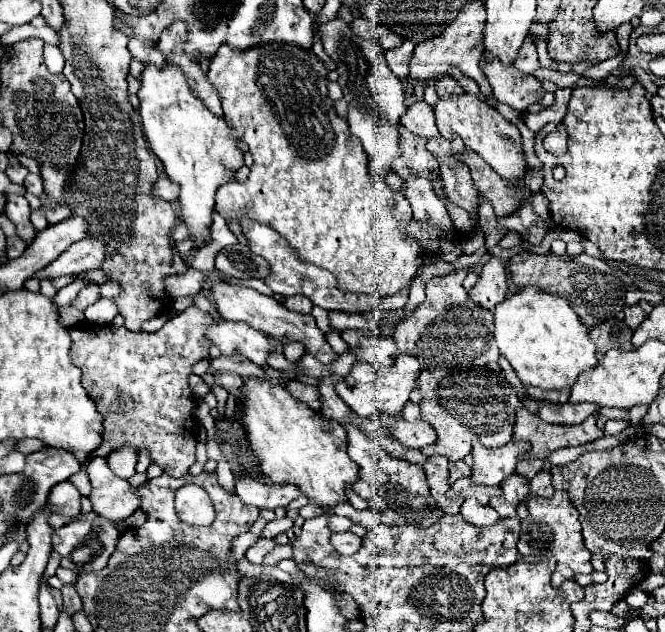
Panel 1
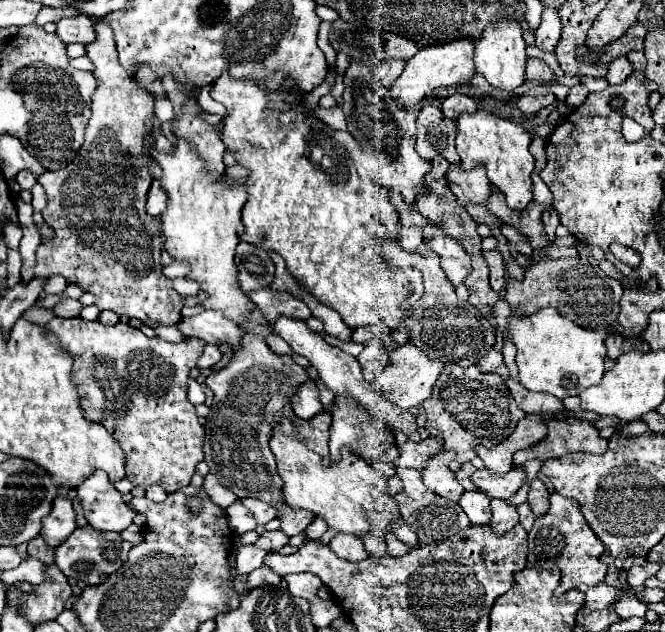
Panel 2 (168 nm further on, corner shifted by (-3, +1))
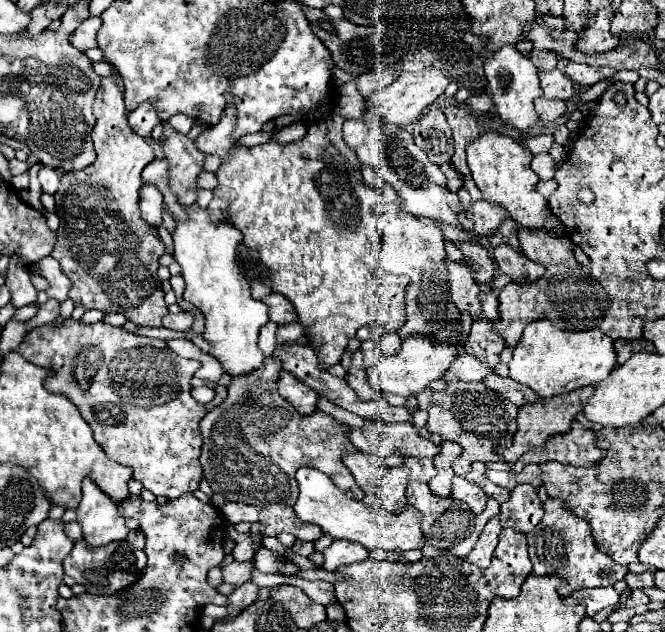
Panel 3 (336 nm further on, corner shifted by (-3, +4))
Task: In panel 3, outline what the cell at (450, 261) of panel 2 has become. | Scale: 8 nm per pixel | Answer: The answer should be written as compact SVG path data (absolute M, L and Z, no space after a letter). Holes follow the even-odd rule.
M444 260L444 266L448 268L448 284L450 294L460 312L470 312L472 318L482 316L482 304L480 304L480 288L472 278L472 272L466 264Z

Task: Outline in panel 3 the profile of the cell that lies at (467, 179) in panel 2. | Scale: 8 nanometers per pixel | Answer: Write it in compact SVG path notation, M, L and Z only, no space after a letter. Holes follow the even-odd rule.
M478 200L478 202L470 204L468 218L474 220L476 234L488 236L506 218L506 212L504 212L504 208L496 208L496 204L488 204L486 200Z

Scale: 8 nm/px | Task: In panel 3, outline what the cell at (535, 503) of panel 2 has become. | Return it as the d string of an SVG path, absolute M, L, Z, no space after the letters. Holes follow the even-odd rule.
M518 484L512 490L510 498L504 504L500 504L502 526L520 532L530 532L542 520L542 516L544 516L544 508L532 484Z

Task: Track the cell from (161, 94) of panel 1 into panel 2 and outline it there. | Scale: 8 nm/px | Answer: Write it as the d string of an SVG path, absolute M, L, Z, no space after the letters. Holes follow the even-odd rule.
M178 139L176 149L170 151L158 151L152 147L150 155L162 167L162 177L158 181L168 195L166 211L160 217L166 251L174 257L174 261L188 263L190 271L186 279L194 279L206 293L206 299L202 303L206 309L220 311L226 315L226 319L242 325L246 317L256 309L250 297L240 289L234 263L236 245L240 243L240 233L244 231L240 221L248 195L244 191L244 185L226 185L224 181L228 177L222 177L222 181L210 181L204 161L182 139Z

